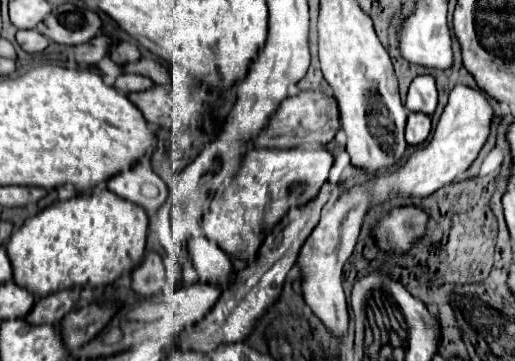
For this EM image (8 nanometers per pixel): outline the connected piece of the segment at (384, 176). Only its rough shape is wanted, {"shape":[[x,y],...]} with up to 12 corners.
{"shape":[[457,84],[429,142],[345,192],[301,248],[305,302],[349,330],[341,268],[369,206],[463,176],[491,132],[483,92]]}

